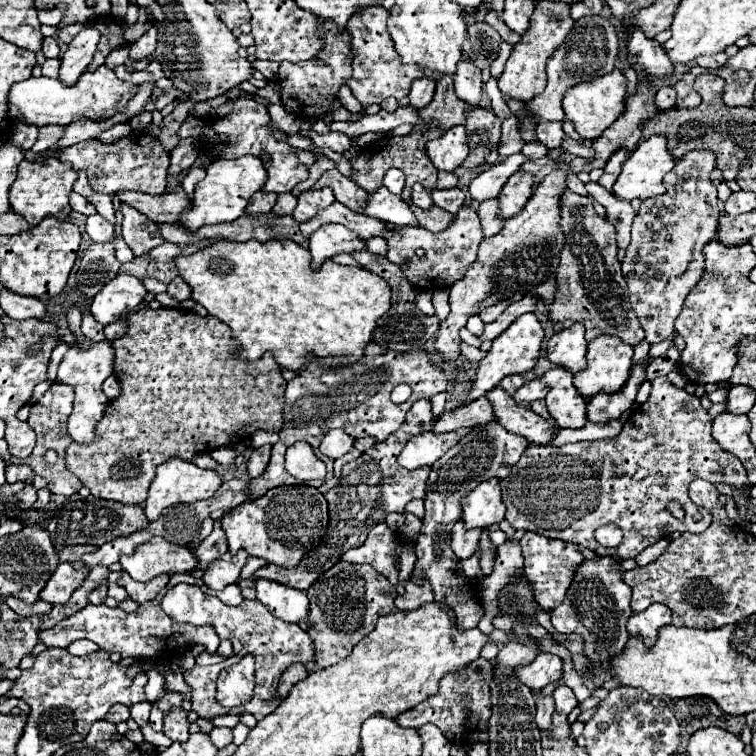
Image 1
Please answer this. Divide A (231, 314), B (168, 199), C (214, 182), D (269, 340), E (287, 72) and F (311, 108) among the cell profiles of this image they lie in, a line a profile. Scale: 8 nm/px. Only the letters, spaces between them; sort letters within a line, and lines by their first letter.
A D
B
C
E F

